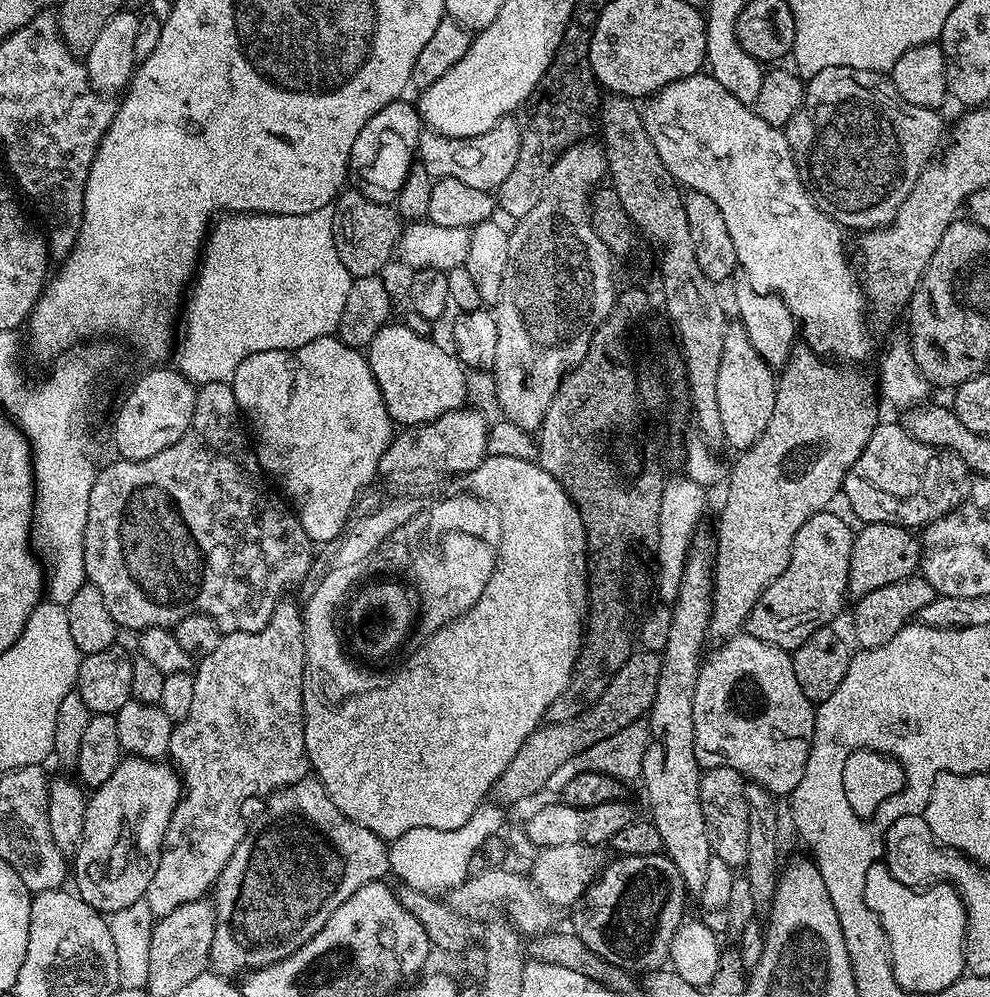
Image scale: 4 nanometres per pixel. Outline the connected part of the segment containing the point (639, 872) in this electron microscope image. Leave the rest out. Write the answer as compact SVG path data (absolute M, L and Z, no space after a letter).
M663 854L620 856L613 864L612 861L605 863L600 875L584 892L578 907L571 913L571 927L576 936L606 962L614 962L614 966L633 974L647 974L665 967L674 934L686 916L684 896L686 889L678 874L678 866L674 866L670 857Z

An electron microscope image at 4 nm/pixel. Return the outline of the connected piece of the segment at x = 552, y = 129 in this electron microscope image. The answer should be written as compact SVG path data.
M577 6L572 11L570 22L562 34L562 42L550 66L542 74L530 98L519 109L520 158L525 165L533 164L534 167L543 169L551 165L567 148L587 141L591 132L593 135L602 96L598 91L596 75L588 61L588 51L592 27L599 16L600 8L596 6Z

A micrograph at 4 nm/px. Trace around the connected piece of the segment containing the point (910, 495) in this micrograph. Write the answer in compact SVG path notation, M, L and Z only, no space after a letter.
M880 422L870 434L870 440L866 442L862 454L858 454L854 466L850 466L844 479L842 496L848 499L849 510L860 519L861 525L886 522L909 530L920 530L925 524L953 512L964 501L969 484L969 470L958 454L948 448L935 448L926 442L918 442L905 430L903 423Z

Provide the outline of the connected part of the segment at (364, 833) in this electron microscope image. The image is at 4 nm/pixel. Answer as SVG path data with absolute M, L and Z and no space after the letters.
M309 774L304 779L273 792L271 796L267 797L265 804L268 805L265 806L264 813L253 824L251 821L247 825L242 842L238 842L234 854L230 854L230 862L226 862L222 874L214 885L216 925L208 959L215 971L229 978L235 977L235 972L247 974L253 972L255 968L265 968L274 962L282 962L282 958L286 958L302 946L306 946L306 942L310 942L314 938L314 934L318 934L318 930L322 930L322 926L326 926L330 914L334 914L334 910L338 910L338 906L342 906L342 902L346 902L346 898L350 898L350 894L354 894L354 890L362 890L362 886L375 880L383 881L384 875L389 875L390 872L388 867L389 845L378 834L366 830L366 826L358 826L353 820L346 818L346 814L342 814L342 810L338 810L338 806L334 806L330 794L322 787L315 775Z

